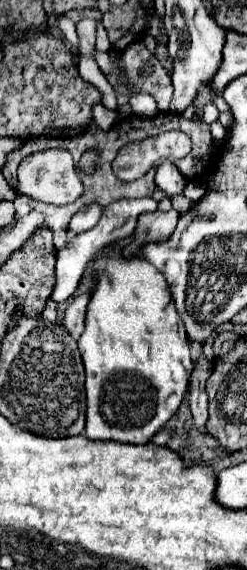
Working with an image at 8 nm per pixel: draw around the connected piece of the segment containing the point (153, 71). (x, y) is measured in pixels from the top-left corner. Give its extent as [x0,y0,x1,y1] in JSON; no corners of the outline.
[95,41,173,115]

